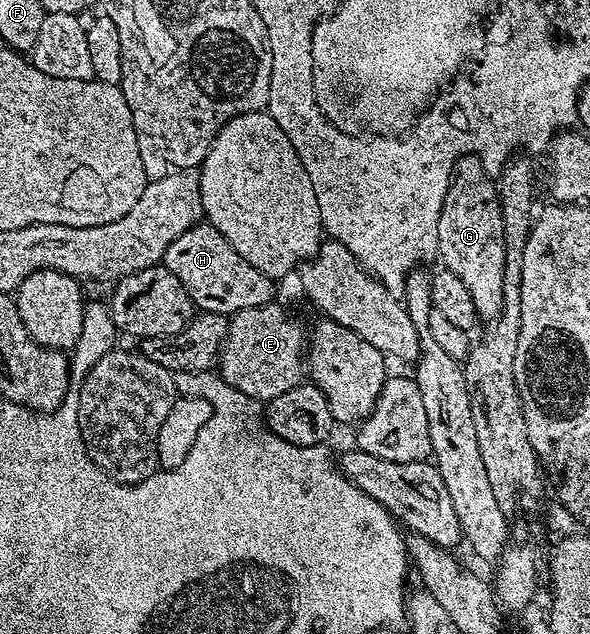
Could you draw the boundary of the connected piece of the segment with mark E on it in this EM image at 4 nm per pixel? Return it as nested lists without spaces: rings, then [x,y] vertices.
[[[275,301],[262,307],[240,309],[229,320],[216,355],[221,382],[240,389],[249,399],[265,401],[288,393],[304,379],[304,331]]]

